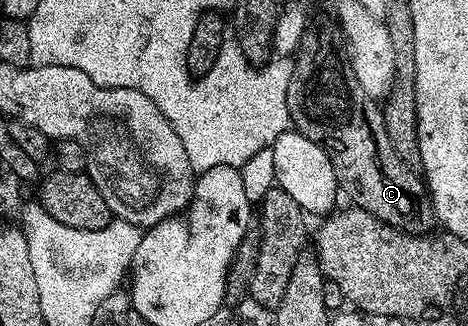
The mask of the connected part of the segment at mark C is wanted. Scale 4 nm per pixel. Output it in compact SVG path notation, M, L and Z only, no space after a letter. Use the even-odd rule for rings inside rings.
M329 19L321 25L313 24L300 40L300 47L295 54L293 78L290 79L288 103L289 113L295 132L306 135L306 139L323 144L326 155L334 167L337 186L349 197L351 204L358 209L370 211L378 219L382 219L390 227L400 229L404 233L424 235L434 225L432 199L428 196L428 187L423 176L413 166L406 164L390 147L390 139L386 135L386 123L381 106L366 91L362 91L362 83L352 70L350 54L346 48L344 33L335 20Z

